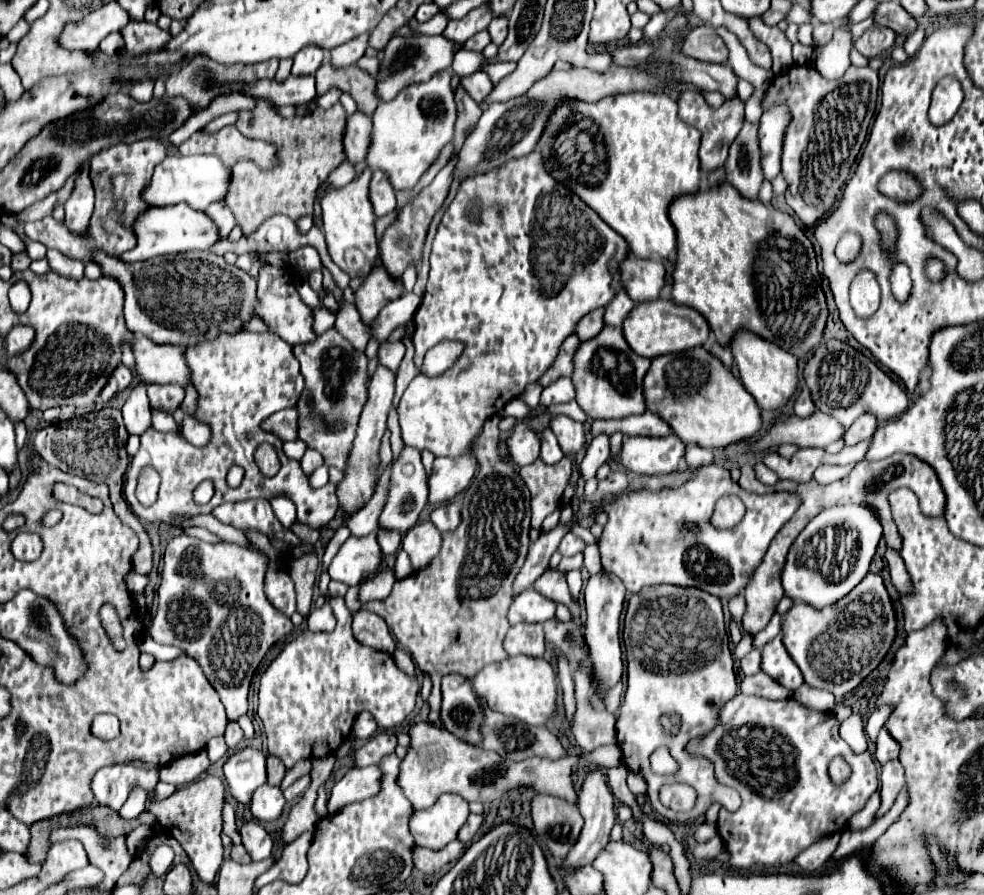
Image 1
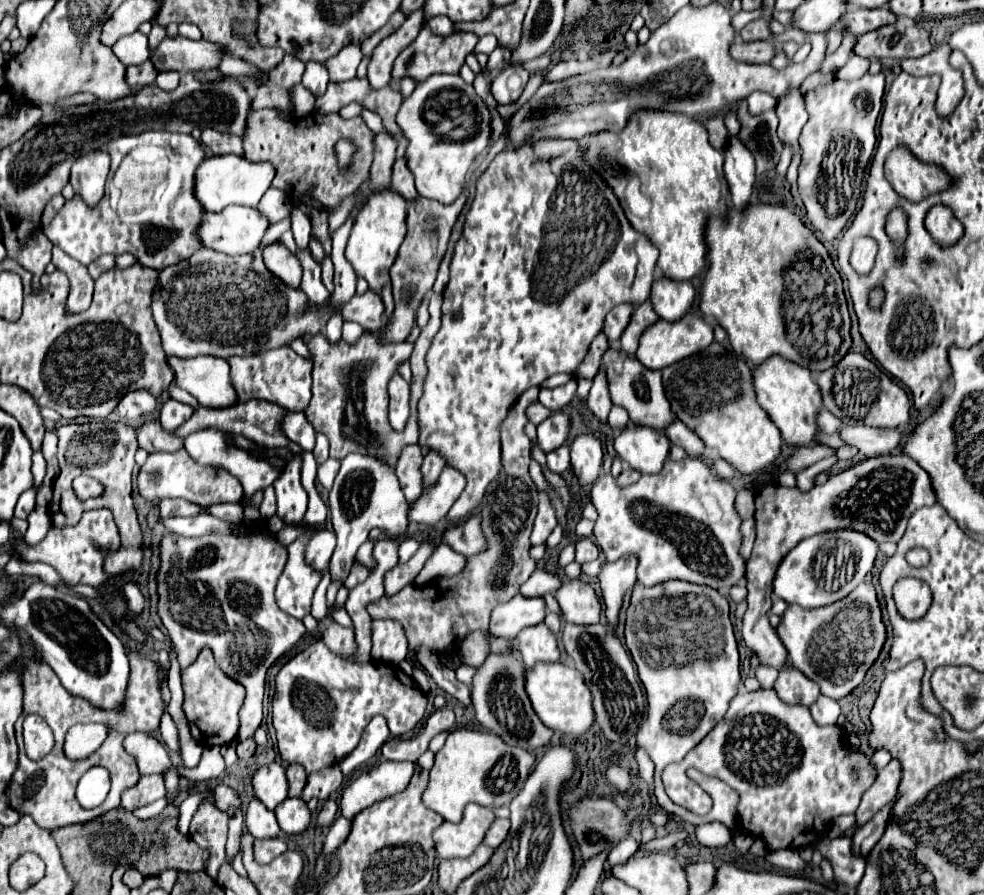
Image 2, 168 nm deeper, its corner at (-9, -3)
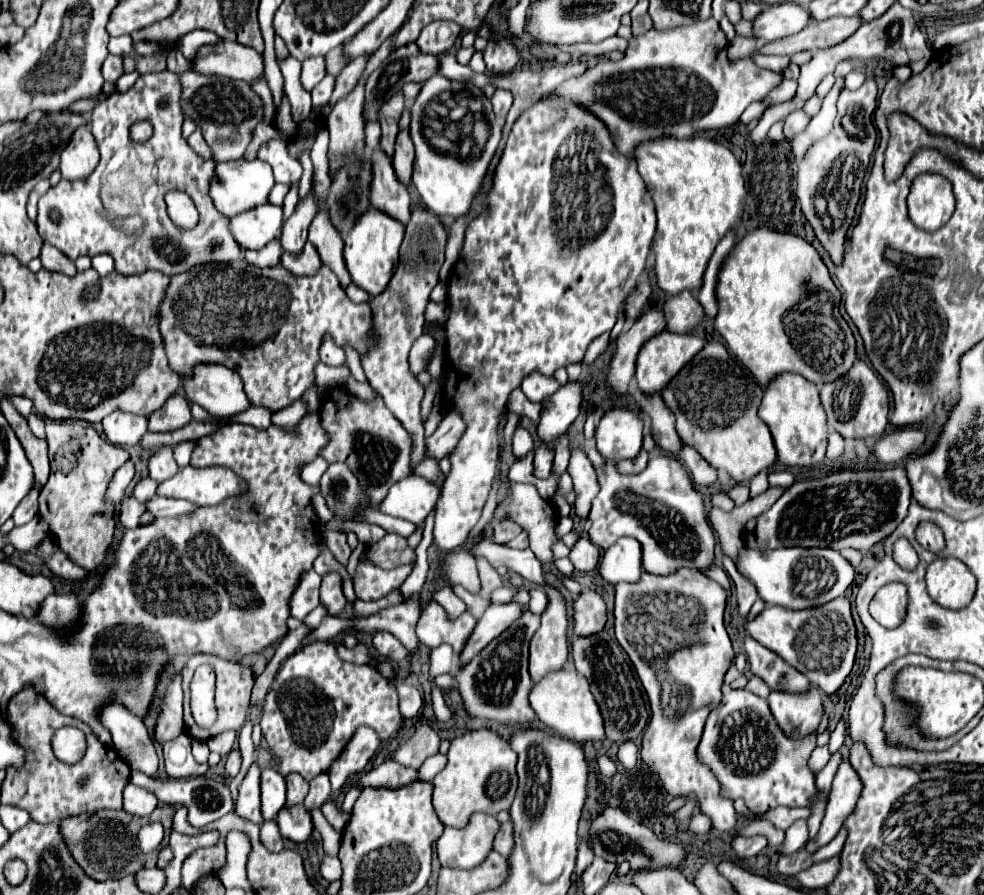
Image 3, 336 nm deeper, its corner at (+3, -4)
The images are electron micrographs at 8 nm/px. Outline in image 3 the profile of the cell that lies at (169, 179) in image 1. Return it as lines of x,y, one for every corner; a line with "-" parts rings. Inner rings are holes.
240,157
236,161
216,163
214,177
212,177
210,187
208,187
208,197
212,197
212,203
216,205
216,209
222,215
232,217
236,213
242,213
242,211
254,209
258,205
264,205
272,185
274,185
274,175
272,175
272,167
268,163
264,163
260,159
246,161
244,157

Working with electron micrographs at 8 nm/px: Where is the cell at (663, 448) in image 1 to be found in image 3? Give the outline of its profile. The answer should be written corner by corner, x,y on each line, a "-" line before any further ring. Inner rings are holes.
630,409
608,411
596,429
596,447
604,459
624,461
638,457
642,449
644,423

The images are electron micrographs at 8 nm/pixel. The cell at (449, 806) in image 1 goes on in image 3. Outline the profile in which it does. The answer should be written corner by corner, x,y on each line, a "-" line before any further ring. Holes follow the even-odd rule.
474,813
464,829
446,827
436,841
436,853
442,867
472,869
484,861
492,851
492,839
498,829
498,821
486,813

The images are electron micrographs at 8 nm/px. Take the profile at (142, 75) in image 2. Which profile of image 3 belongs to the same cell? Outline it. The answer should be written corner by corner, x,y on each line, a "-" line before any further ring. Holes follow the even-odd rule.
108,55
104,65
102,65
102,75
104,75
104,81
110,81
110,83
116,83
122,75
124,75
124,67
122,67
122,57
114,57
114,55

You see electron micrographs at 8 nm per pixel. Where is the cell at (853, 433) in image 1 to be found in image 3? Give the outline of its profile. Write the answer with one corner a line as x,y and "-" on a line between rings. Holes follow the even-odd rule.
780,373
780,377
766,387
758,413
760,419
768,423
780,463
788,467
808,467
824,459
828,429
816,385
804,381
804,377
796,377
796,373

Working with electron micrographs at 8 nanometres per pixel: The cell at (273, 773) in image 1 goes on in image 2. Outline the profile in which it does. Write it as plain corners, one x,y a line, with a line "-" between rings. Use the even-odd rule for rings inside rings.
290,764
288,770
286,770
286,776
288,776
288,784
290,784
290,796
292,798
300,798
302,796
302,790
306,786
306,778
308,778
304,766

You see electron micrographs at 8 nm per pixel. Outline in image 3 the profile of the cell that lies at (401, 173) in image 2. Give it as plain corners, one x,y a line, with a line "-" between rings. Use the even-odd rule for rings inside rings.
404,129
398,133
394,157
392,157
396,177
404,187
408,187
410,177
412,177
412,161
414,161
414,145
412,145
412,139
408,135
408,129

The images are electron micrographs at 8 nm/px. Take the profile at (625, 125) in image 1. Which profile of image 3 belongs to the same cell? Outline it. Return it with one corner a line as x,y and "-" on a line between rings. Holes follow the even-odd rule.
696,137
644,141
632,159
656,205
658,227
654,235
654,273
658,287
668,295
700,289
708,259
728,229
738,227
744,203
742,167
724,145

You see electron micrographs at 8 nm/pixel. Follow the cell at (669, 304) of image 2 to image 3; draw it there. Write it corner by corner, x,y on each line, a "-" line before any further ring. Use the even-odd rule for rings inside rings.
690,291
666,299
662,305
662,313
666,317
666,329
674,333
690,333
698,323
704,321
702,307
690,295

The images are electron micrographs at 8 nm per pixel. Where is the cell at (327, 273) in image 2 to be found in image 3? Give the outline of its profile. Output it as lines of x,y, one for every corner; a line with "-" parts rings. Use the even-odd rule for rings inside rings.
306,243
300,257
292,257
290,253
284,253
282,265
284,265
284,269
288,269
296,277
312,277
320,271
322,261
320,261
316,247
312,243

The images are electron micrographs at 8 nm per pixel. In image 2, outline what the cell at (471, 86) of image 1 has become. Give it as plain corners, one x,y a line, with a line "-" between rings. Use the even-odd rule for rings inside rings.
522,64
510,66
504,70
494,82
492,82
492,96
498,104
510,104
520,98
526,82
528,82
528,70
522,68

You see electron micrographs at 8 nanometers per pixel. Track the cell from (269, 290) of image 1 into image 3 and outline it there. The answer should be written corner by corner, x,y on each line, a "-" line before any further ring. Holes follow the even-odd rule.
270,241
264,249
246,251
244,259
256,267
280,267
282,265
282,245
280,241

